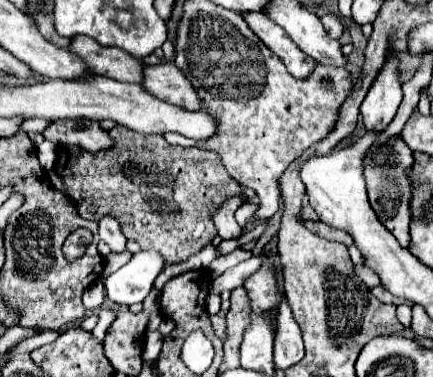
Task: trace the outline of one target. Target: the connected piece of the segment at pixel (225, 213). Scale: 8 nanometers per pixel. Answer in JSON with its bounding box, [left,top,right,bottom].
[211,197,245,240]

